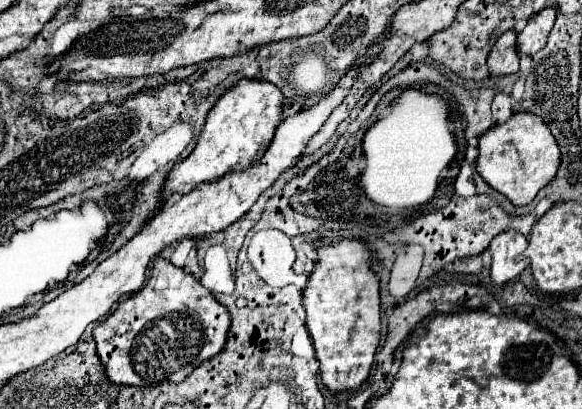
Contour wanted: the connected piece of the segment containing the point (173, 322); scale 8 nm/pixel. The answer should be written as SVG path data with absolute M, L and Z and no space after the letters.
M161 257L155 259L149 281L143 289L119 303L119 307L93 329L97 353L109 381L133 387L157 387L161 381L183 383L201 363L217 357L229 335L229 313L215 297L185 269L175 267Z

